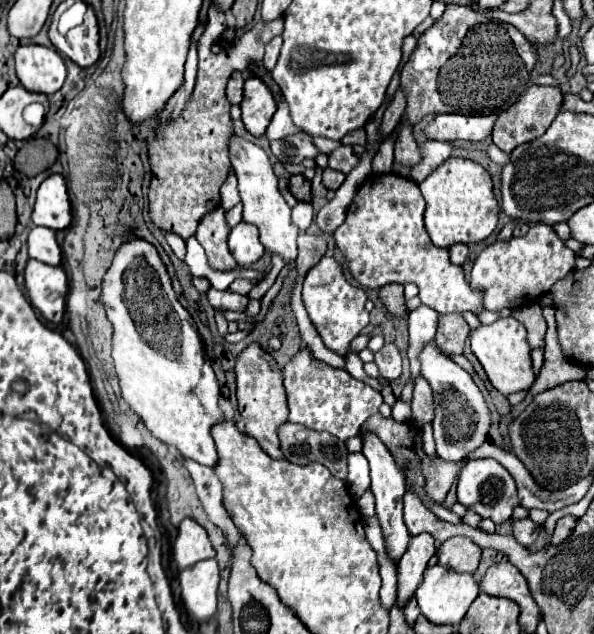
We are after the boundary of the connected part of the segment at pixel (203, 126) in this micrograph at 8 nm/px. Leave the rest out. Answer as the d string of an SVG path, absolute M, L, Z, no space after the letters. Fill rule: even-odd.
M274 19L272 23L258 21L254 27L246 29L230 49L212 53L202 49L202 37L198 41L198 79L192 97L172 123L156 131L156 139L150 145L150 219L162 231L174 231L182 239L196 233L196 227L204 213L220 205L220 185L230 169L228 159L228 135L232 135L230 103L224 95L226 83L236 69L248 69L252 63L262 61L266 43L282 34L284 19Z

